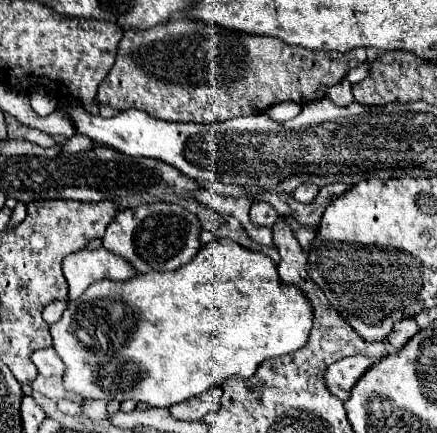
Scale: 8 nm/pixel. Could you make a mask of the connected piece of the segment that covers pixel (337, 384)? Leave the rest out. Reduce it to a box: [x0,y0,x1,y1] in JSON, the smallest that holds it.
[325,355,375,401]

